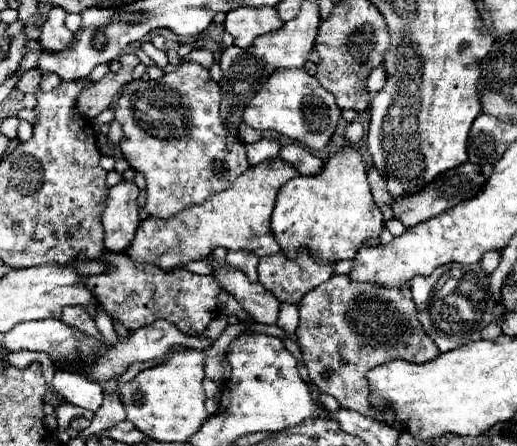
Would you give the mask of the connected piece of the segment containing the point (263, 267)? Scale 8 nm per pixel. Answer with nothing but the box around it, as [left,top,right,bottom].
[259,252,333,304]

